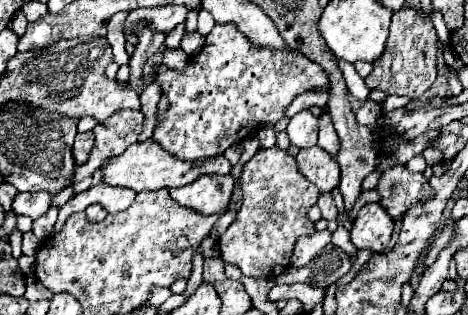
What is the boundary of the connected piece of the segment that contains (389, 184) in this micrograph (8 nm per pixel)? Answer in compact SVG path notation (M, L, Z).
M392 165L380 173L376 191L380 193L380 205L396 221L410 207L432 199L434 191L424 173L412 173L406 165Z

